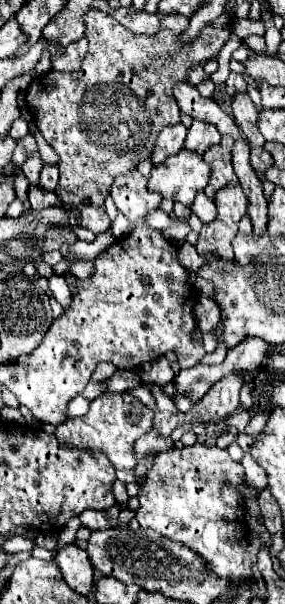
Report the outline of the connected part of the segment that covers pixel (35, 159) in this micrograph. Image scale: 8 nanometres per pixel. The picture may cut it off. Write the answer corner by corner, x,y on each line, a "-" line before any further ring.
35,151
35,153
21,165
21,169
23,169
23,173
25,173
29,185
39,185
39,173
41,173
41,169
43,169
41,153

